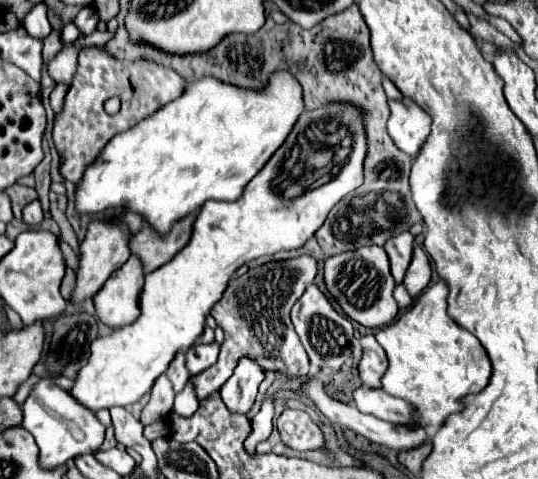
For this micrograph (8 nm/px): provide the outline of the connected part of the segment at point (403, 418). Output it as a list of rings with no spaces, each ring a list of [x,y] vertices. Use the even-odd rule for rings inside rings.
[[[356,388],[352,392],[354,404],[360,412],[372,414],[392,424],[412,424],[412,406],[400,398],[392,398],[380,388]]]

